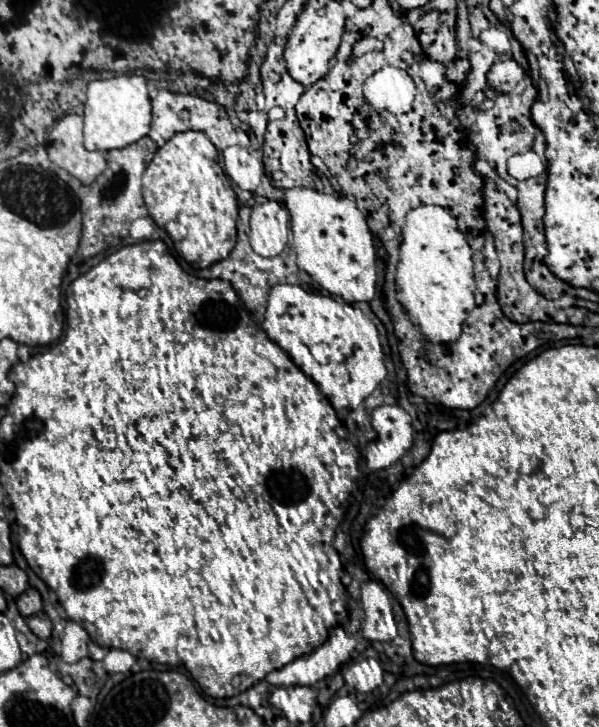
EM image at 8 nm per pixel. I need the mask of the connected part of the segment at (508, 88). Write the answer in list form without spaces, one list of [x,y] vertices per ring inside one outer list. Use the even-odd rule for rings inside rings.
[[[512,58],[496,60],[488,72],[488,82],[496,92],[512,92],[522,78],[524,78],[524,70]]]

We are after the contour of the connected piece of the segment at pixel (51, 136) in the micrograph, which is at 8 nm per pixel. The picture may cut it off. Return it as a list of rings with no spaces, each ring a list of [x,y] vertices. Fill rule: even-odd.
[[[78,114],[64,116],[48,132],[46,150],[48,150],[50,160],[58,168],[68,170],[84,186],[90,186],[106,170],[108,162],[106,162],[104,152],[84,148],[82,128],[84,128],[82,116]]]

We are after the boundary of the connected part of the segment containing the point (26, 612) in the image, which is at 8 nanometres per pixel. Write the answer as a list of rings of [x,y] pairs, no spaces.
[[[28,588],[24,594],[20,594],[16,598],[16,604],[18,604],[18,610],[24,618],[36,616],[36,614],[42,612],[42,598],[40,598],[36,588]]]

